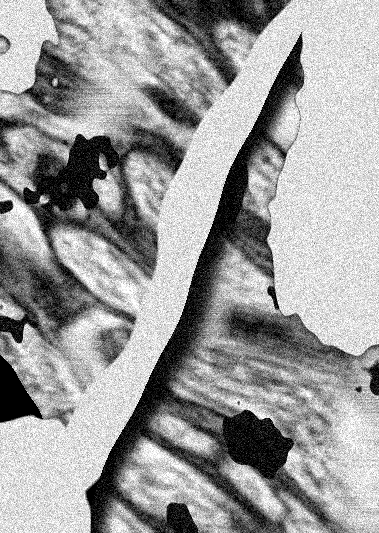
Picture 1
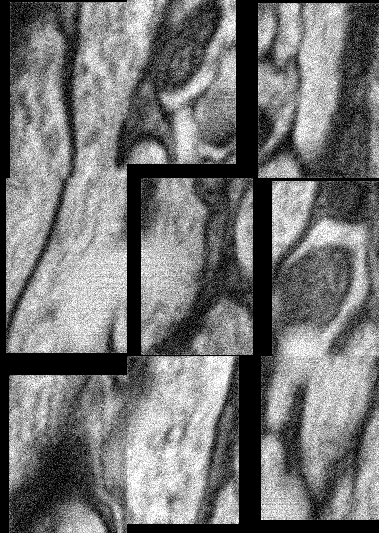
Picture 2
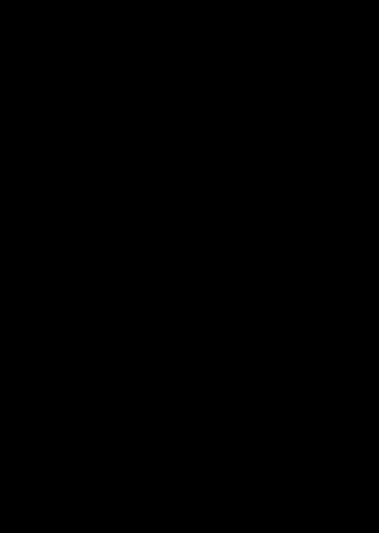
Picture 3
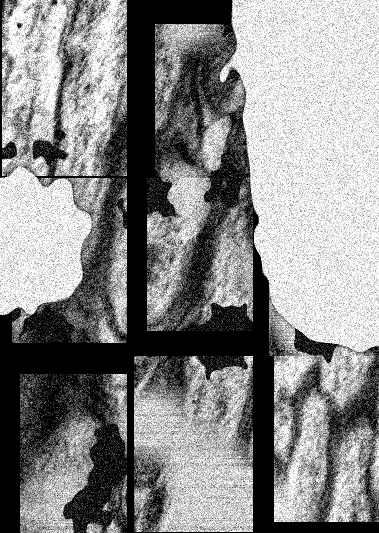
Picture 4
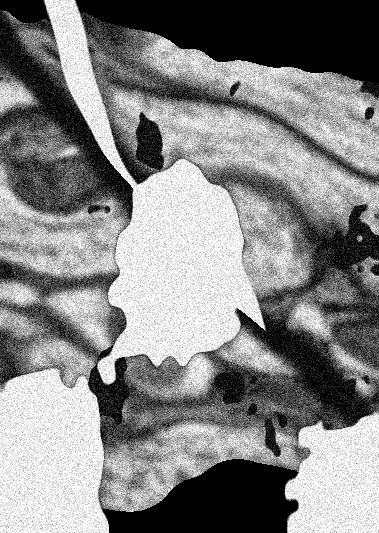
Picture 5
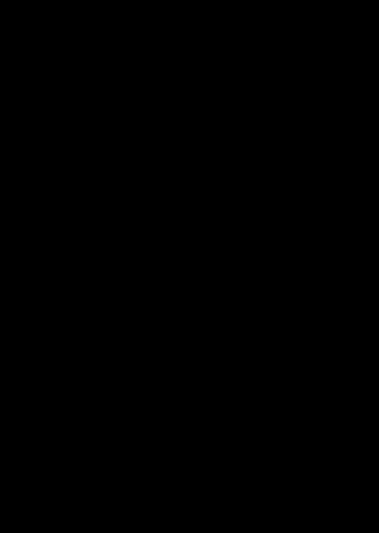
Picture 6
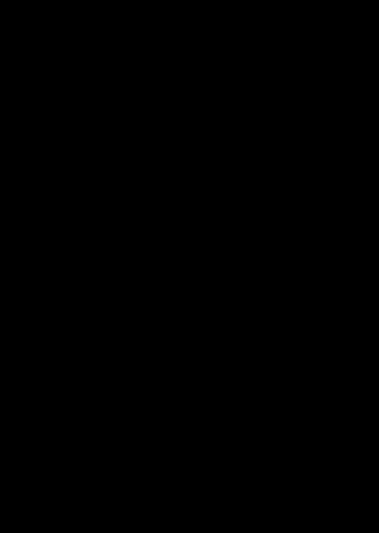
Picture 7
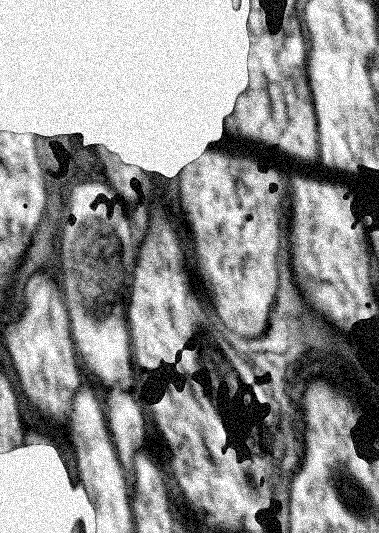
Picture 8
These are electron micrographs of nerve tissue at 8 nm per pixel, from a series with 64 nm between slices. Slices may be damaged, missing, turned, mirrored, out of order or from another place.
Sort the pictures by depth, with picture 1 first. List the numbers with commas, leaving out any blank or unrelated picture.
1, 2, 5, 8, 4

